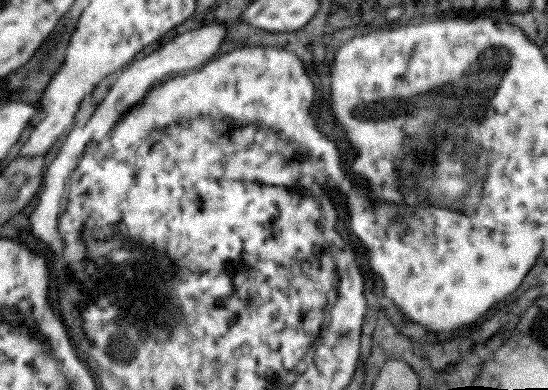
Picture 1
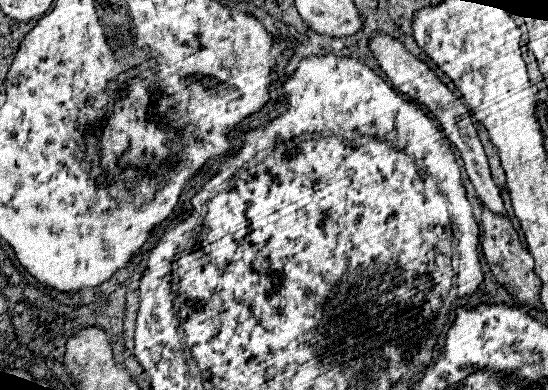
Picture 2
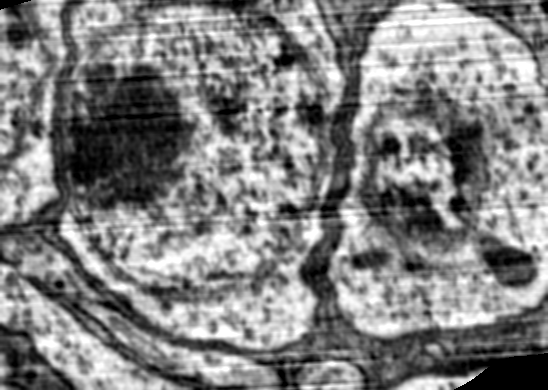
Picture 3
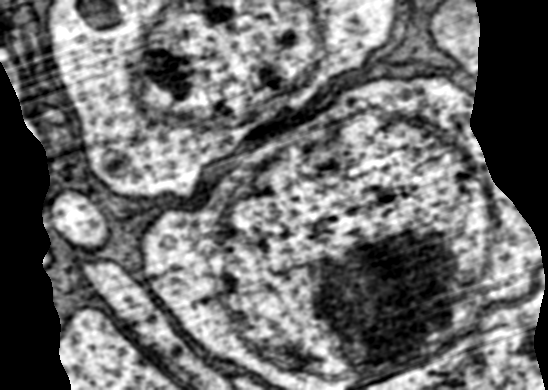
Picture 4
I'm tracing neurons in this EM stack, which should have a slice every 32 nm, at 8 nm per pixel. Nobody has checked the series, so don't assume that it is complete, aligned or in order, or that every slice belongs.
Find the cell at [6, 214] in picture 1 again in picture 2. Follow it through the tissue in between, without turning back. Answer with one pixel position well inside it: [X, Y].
[512, 266]

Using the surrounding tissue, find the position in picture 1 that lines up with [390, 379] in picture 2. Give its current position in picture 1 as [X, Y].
[96, 337]

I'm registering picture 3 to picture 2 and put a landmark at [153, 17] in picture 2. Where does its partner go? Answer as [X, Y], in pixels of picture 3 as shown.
[470, 283]

